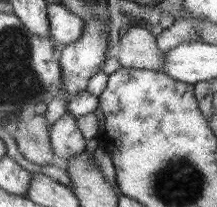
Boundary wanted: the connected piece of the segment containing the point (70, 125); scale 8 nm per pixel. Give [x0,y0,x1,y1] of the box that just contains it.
[48,114,85,158]

